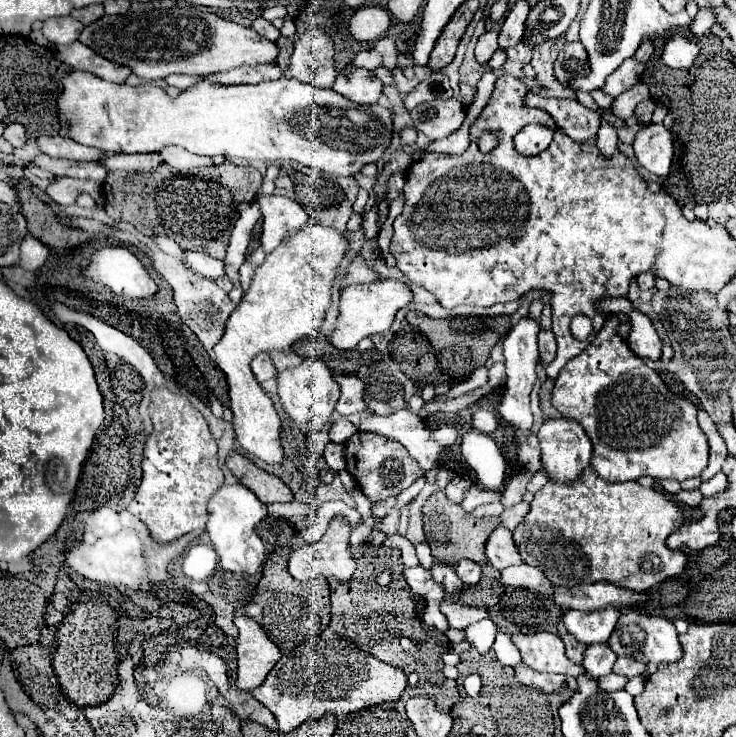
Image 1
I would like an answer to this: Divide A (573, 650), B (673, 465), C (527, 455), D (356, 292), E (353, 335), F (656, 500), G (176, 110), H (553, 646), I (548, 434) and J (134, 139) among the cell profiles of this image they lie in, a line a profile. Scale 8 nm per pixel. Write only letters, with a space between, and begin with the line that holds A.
A
B
C
D E
F
G J
H
I

